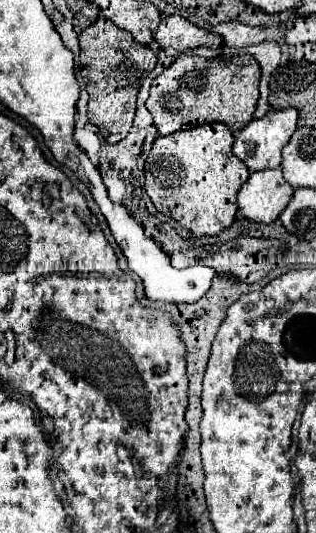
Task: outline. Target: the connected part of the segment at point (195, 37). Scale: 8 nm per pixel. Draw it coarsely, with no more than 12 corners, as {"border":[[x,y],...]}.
{"border":[[167,16],[155,42],[177,56],[197,46],[219,48],[223,36]]}

